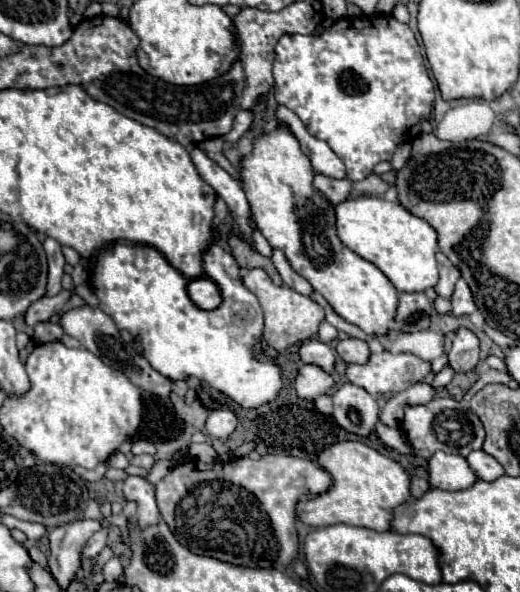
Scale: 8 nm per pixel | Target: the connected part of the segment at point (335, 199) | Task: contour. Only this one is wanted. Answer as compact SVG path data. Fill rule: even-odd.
M314 173L314 187L322 191L332 205L336 205L348 197L352 183L348 179L332 179L322 173Z

